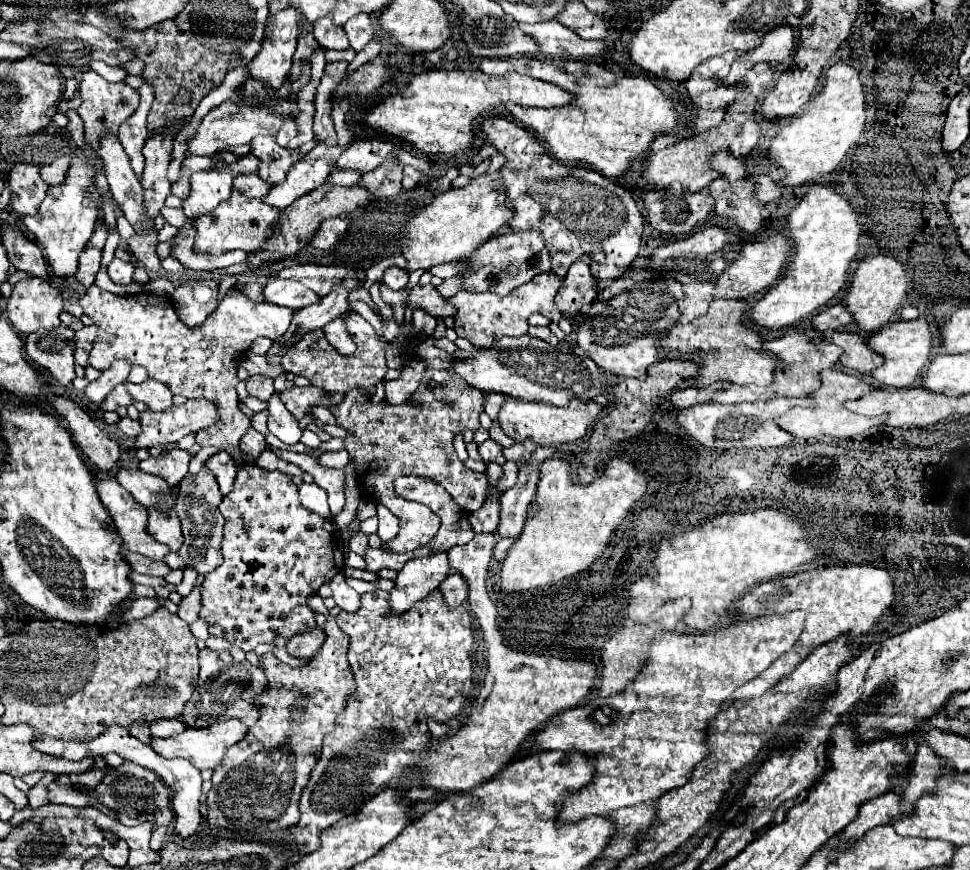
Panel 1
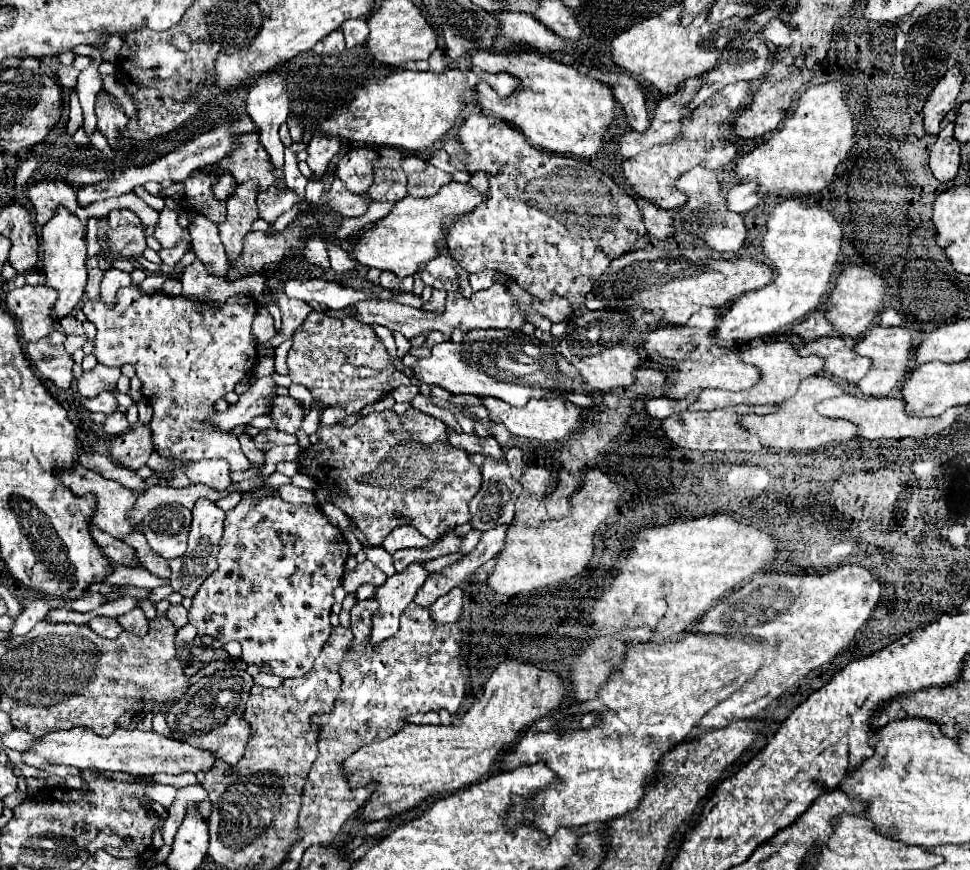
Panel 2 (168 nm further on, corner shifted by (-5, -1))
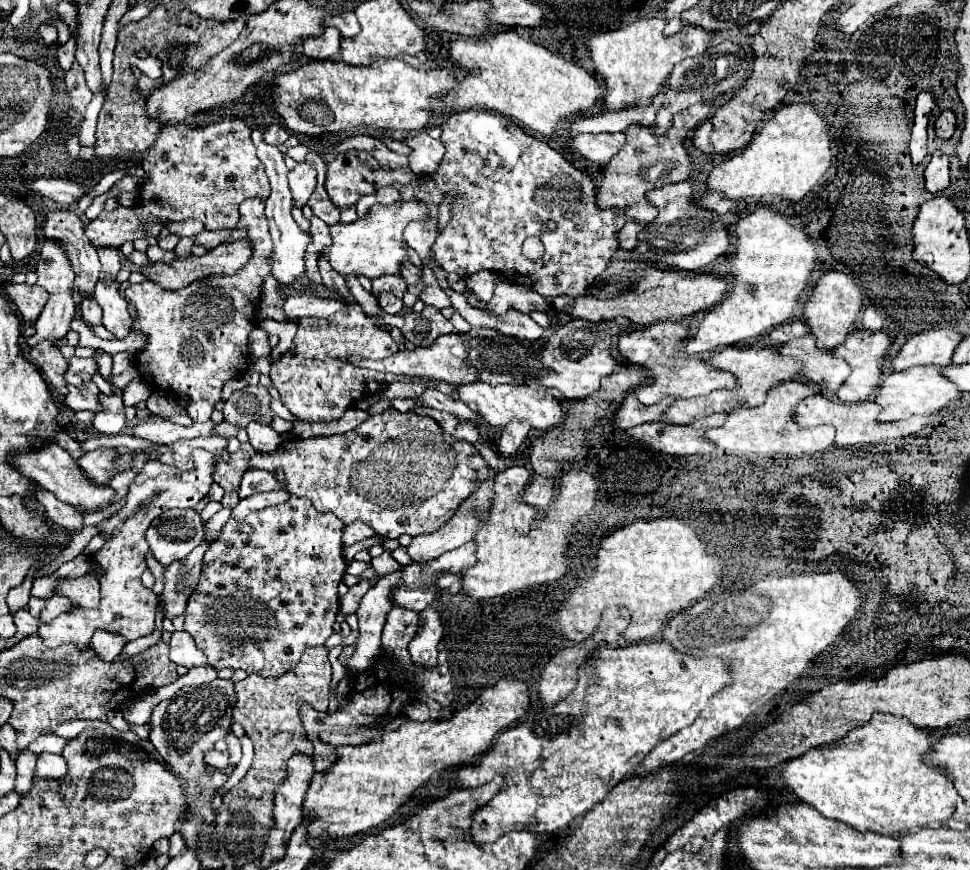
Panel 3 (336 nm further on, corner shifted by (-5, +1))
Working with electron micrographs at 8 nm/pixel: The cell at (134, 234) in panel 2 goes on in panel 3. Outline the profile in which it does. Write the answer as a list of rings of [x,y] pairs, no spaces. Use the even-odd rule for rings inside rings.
[[[105,246],[105,248],[97,248],[99,252],[99,260],[101,260],[101,276],[111,280],[117,276],[119,268],[121,268],[121,252],[117,248],[111,248],[111,246]]]

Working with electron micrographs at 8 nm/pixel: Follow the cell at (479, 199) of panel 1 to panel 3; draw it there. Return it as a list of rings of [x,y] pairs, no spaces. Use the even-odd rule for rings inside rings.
[[[411,198],[411,200],[401,200],[393,206],[381,206],[377,204],[371,208],[367,218],[355,220],[351,224],[335,224],[331,226],[331,236],[333,236],[333,246],[323,250],[323,256],[329,258],[331,266],[339,274],[357,274],[357,276],[367,276],[367,278],[377,278],[383,274],[399,274],[401,264],[409,258],[409,248],[403,238],[403,230],[409,222],[419,220],[419,222],[429,222],[429,208],[425,202]]]

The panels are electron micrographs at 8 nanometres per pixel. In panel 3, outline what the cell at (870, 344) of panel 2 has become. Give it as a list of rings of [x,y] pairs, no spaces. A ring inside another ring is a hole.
[[[853,330],[847,336],[847,340],[833,350],[833,354],[837,358],[845,358],[851,364],[851,376],[837,390],[839,400],[843,400],[843,402],[863,402],[863,400],[869,400],[873,396],[873,392],[877,390],[877,380],[881,380],[885,376],[883,360],[885,360],[885,354],[891,350],[891,344],[893,344],[891,336],[881,332],[881,330]]]

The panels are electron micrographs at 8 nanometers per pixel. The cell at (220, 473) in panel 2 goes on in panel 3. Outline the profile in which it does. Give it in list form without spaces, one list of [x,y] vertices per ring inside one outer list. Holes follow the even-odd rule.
[[[201,448],[193,450],[193,464],[195,464],[195,468],[191,472],[179,472],[179,468],[161,464],[159,460],[149,460],[143,466],[143,470],[137,474],[137,478],[129,486],[127,502],[121,508],[121,512],[99,524],[101,532],[111,536],[107,540],[107,544],[93,554],[93,560],[99,564],[99,572],[101,572],[101,578],[99,578],[99,582],[101,582],[101,606],[97,610],[87,610],[87,608],[69,610],[65,614],[57,616],[47,626],[41,624],[39,626],[39,636],[43,638],[47,648],[57,648],[63,642],[75,642],[79,648],[85,648],[91,642],[91,636],[93,636],[93,632],[97,628],[103,628],[103,630],[109,630],[109,632],[119,632],[129,642],[135,640],[135,638],[141,638],[141,636],[149,636],[155,630],[155,604],[157,604],[157,596],[155,596],[153,590],[147,590],[141,584],[141,574],[147,570],[145,554],[149,552],[149,544],[145,540],[145,530],[149,528],[151,520],[157,518],[167,508],[195,508],[195,504],[209,492],[209,488],[213,484],[213,466],[215,466],[215,460],[213,460],[211,452],[205,452]]]

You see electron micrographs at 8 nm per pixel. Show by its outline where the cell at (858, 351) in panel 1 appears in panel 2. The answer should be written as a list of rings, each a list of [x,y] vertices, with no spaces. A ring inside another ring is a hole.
[[[823,336],[809,344],[805,344],[799,350],[801,356],[815,354],[825,360],[823,370],[839,380],[845,380],[849,384],[857,384],[865,370],[869,370],[869,358],[861,358],[859,354],[853,354],[853,348],[849,348],[839,336]]]

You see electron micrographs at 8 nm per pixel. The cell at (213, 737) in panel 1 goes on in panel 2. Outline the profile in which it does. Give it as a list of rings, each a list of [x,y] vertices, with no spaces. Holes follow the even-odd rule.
[[[71,728],[71,730],[55,730],[37,738],[33,752],[41,754],[53,764],[69,764],[79,770],[99,768],[109,772],[127,772],[133,776],[151,776],[157,772],[167,774],[183,774],[183,772],[207,772],[215,764],[213,754],[205,754],[193,748],[187,742],[177,742],[169,736],[161,736],[157,732],[139,732],[139,730],[121,730],[115,728],[111,736],[99,736],[89,728]]]

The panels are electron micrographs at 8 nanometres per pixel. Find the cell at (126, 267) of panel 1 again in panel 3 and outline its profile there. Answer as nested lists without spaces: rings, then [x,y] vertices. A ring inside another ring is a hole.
[[[97,280],[95,300],[103,308],[103,326],[115,334],[115,338],[125,338],[131,328],[131,314],[127,310],[127,300],[119,292],[119,282]]]

